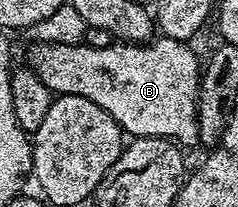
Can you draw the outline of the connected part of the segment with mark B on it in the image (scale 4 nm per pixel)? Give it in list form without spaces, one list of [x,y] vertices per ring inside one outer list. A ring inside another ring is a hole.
[[[160,35],[149,43],[113,43],[108,47],[48,42],[37,42],[31,47],[27,68],[32,69],[54,95],[82,95],[82,99],[98,103],[98,107],[110,114],[129,138],[167,137],[184,147],[199,142],[196,104],[200,101],[202,61],[196,58],[191,44]]]

